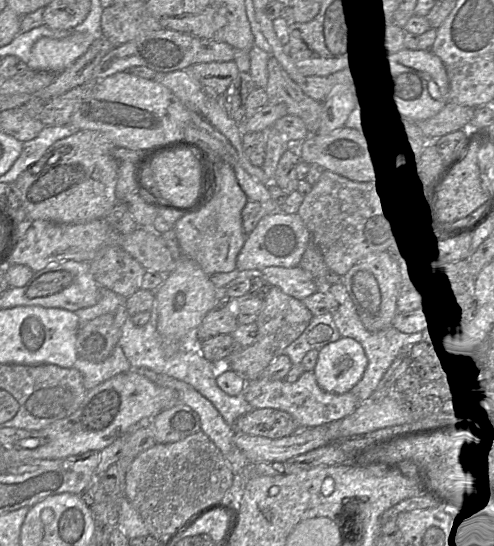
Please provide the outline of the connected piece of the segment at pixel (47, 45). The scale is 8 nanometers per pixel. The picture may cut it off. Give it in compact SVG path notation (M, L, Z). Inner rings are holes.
M75 33L62 39L37 40L27 66L31 70L59 74L81 57L94 42L89 33Z

